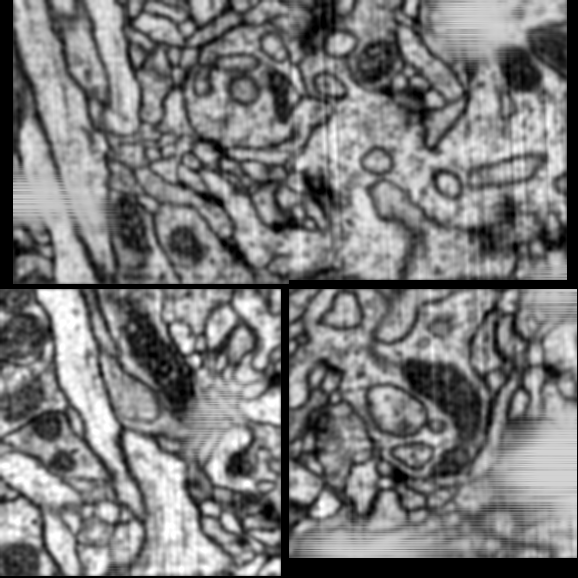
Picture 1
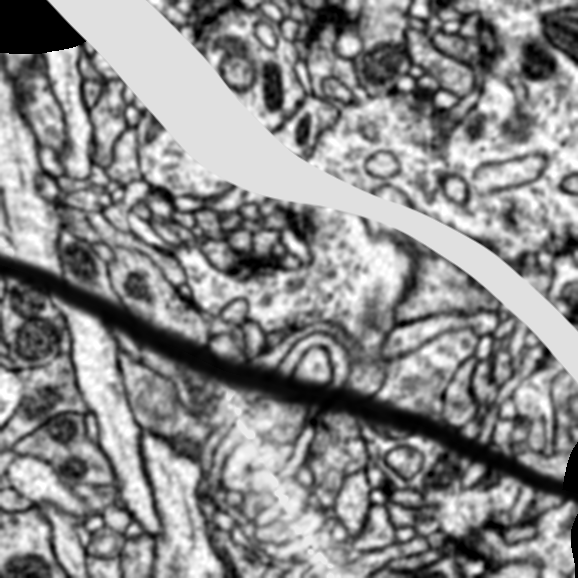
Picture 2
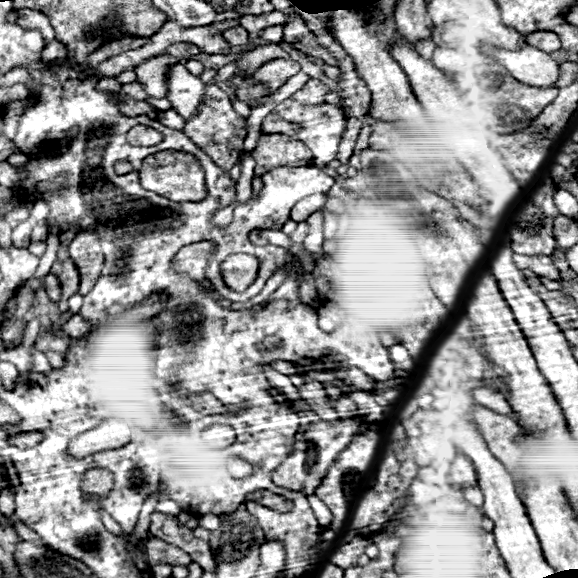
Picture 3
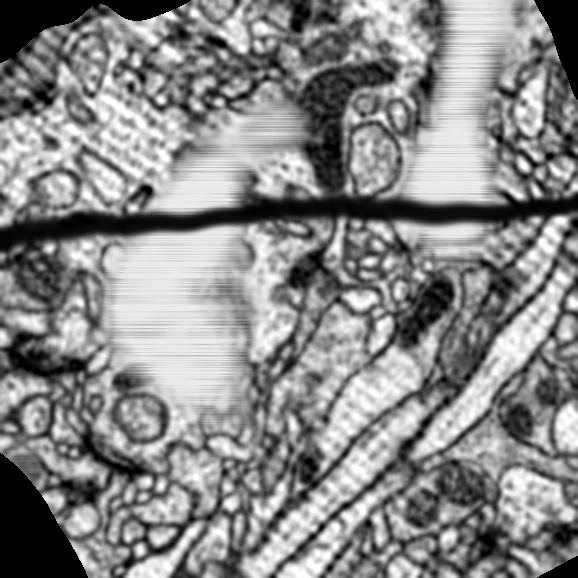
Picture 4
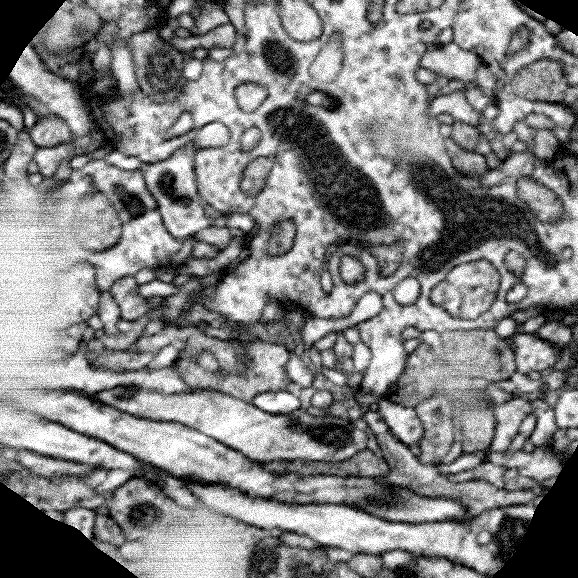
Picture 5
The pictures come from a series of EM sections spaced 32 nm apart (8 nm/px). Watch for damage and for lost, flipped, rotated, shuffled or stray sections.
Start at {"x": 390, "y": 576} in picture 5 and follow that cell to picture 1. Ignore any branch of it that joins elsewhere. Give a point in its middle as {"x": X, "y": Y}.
{"x": 95, "y": 532}

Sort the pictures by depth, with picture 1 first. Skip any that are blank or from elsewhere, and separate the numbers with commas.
1, 2, 3, 4, 5

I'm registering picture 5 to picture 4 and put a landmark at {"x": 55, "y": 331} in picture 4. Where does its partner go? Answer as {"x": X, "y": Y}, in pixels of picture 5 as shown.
{"x": 131, "y": 109}

